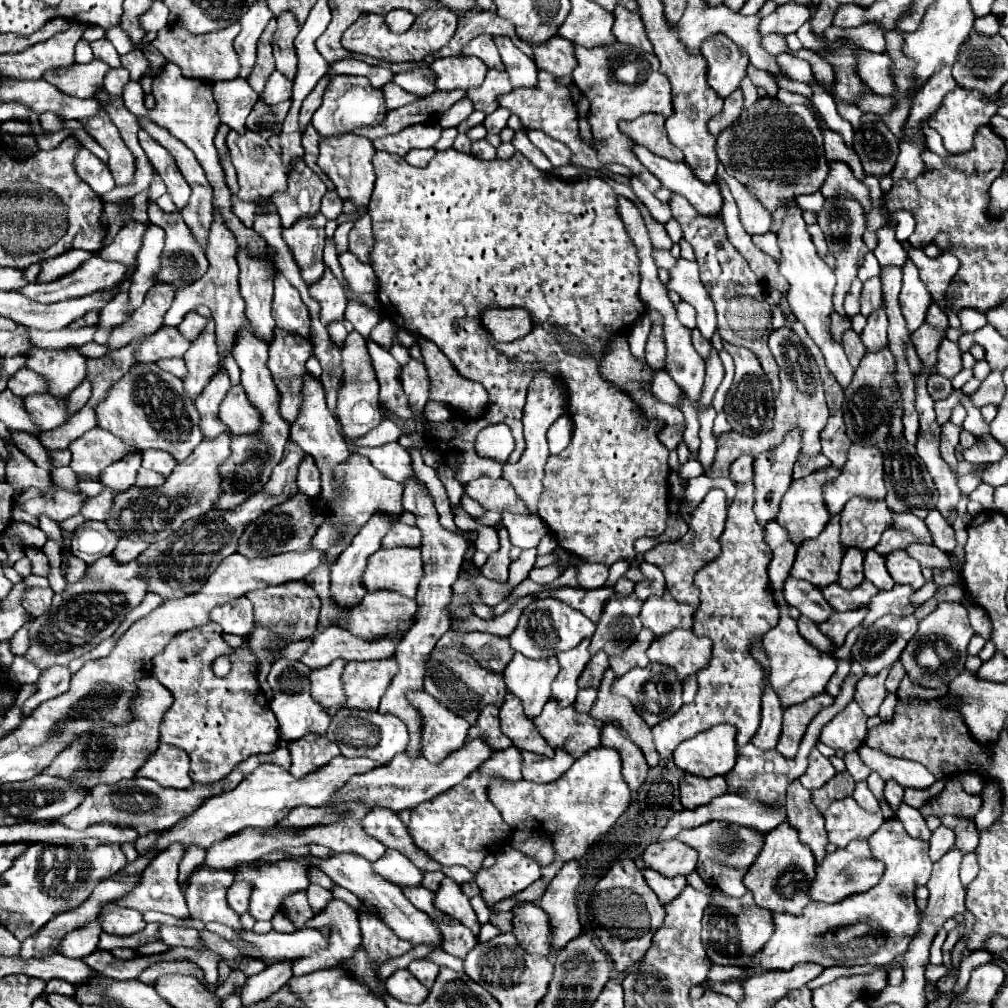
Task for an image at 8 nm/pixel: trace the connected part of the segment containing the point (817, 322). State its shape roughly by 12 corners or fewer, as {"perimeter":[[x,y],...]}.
{"perimeter":[[792,204],[778,232],[794,316],[842,388],[854,376],[830,334],[834,270]]}

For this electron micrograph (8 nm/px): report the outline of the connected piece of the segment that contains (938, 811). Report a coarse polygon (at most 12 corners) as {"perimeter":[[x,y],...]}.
{"perimeter":[[962,774],[948,780],[940,796],[922,806],[922,816],[974,816],[980,794],[962,788]]}

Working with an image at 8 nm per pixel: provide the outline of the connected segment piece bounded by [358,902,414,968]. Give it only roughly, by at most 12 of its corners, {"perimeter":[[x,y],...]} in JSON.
{"perimeter":[[358,906],[364,946],[374,968],[414,948],[372,906]]}

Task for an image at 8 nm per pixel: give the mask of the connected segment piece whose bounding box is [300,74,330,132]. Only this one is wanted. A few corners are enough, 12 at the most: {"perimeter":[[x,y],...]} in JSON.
{"perimeter":[[330,76],[318,80],[306,96],[300,116],[302,132],[322,102]]}

